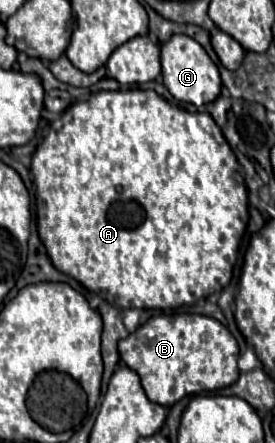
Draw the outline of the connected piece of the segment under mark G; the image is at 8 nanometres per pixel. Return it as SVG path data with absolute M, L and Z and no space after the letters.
M184 34L172 36L168 42L162 44L160 58L162 58L162 82L176 100L190 102L200 108L218 98L220 88L222 88L218 66L210 60L206 50L196 40L192 40L190 36L184 36Z

